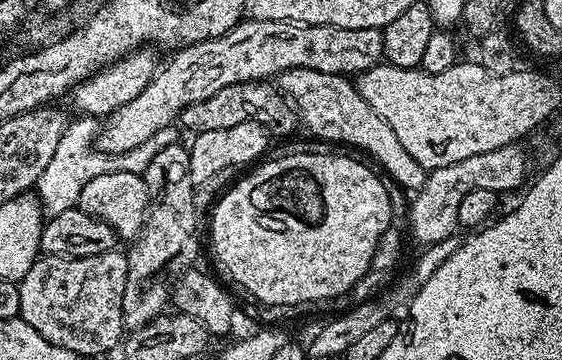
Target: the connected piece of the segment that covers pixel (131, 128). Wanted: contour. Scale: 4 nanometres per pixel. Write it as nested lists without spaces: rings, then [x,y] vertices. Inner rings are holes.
[[[243,19],[238,22],[236,27],[232,27],[224,35],[219,37],[209,37],[204,43],[196,43],[189,45],[183,49],[177,50],[173,54],[174,57],[166,66],[164,64],[154,74],[154,77],[148,83],[140,95],[136,95],[131,102],[124,103],[116,111],[112,111],[101,122],[100,128],[97,130],[96,145],[105,153],[124,153],[132,151],[133,148],[140,147],[146,140],[152,139],[154,135],[166,126],[173,126],[175,122],[181,118],[182,113],[192,103],[200,103],[200,99],[208,99],[209,96],[214,95],[216,91],[220,91],[223,87],[232,87],[232,83],[248,83],[249,81],[266,81],[267,79],[277,78],[278,74],[295,69],[296,67],[308,67],[312,71],[324,71],[325,73],[340,73],[343,75],[357,75],[364,72],[366,69],[371,69],[373,65],[383,64],[384,61],[384,39],[382,38],[382,30],[373,29],[372,27],[360,27],[359,29],[349,29],[348,27],[328,27],[327,25],[301,25],[295,21],[255,21],[253,19]]]

